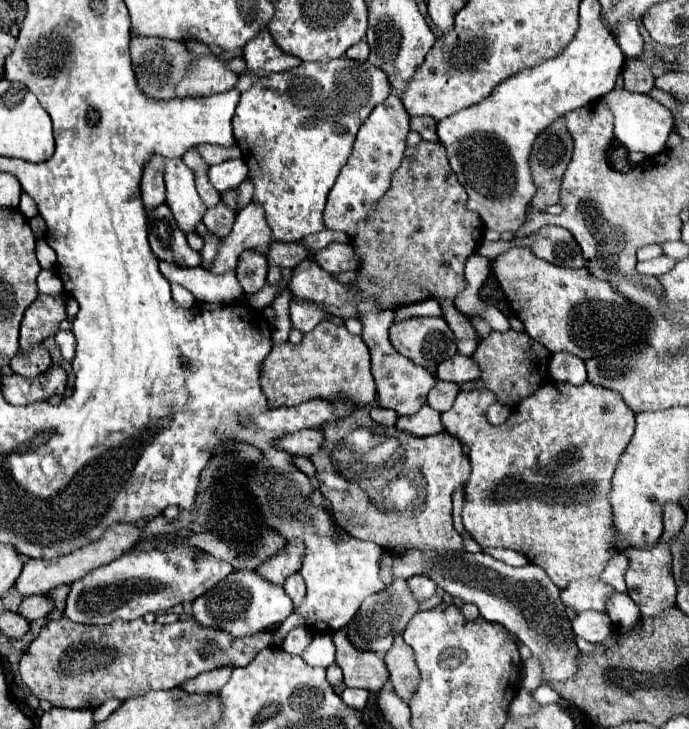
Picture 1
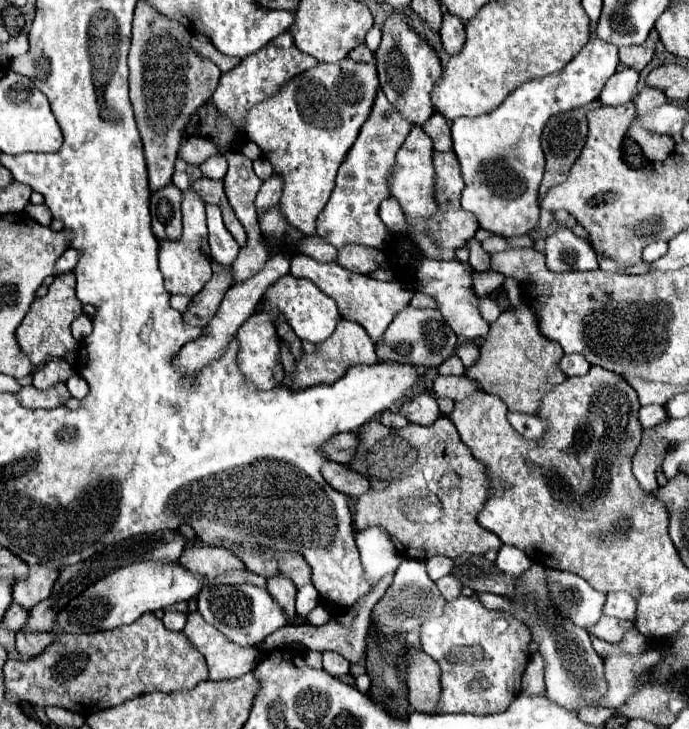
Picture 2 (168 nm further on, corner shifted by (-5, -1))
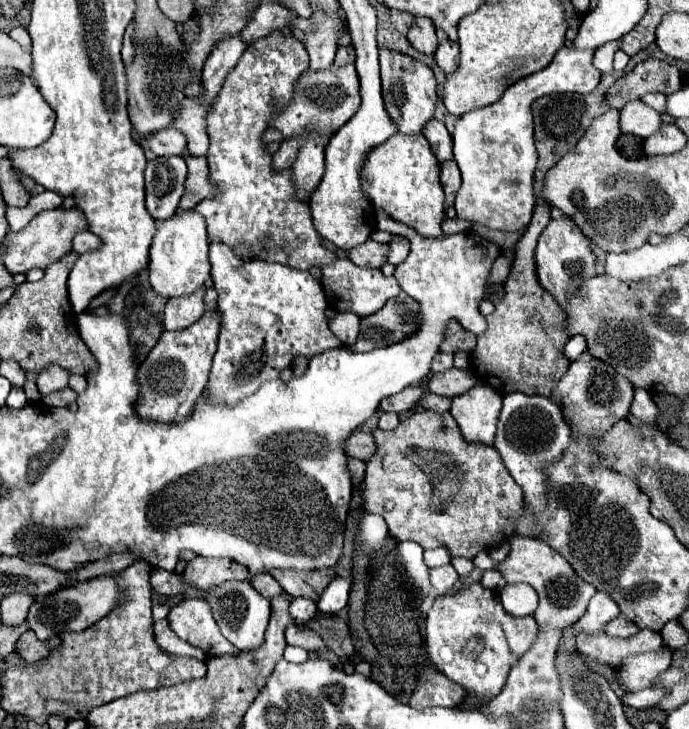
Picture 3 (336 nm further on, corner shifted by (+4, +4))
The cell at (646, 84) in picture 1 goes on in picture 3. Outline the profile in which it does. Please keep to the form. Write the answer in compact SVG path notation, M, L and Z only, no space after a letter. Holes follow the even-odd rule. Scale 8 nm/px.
M646 94L646 96L642 96L642 102L652 106L660 114L666 112L666 94Z

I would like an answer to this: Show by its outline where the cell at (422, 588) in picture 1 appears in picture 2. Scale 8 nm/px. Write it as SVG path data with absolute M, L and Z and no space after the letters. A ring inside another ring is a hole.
M431 557L427 559L427 575L431 581L439 581L443 575L447 575L453 567L453 561L449 557Z

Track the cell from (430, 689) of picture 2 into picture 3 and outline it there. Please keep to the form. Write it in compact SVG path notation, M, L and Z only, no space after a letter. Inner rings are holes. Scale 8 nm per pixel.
M426 670L420 674L418 688L414 690L410 698L412 708L432 708L432 706L444 706L444 708L456 708L464 700L464 688L454 684L450 678L446 678L442 672Z

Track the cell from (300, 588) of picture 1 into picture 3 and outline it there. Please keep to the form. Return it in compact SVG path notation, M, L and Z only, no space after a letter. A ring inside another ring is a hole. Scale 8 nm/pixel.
M292 598L290 602L290 614L298 622L310 622L316 616L316 612L316 602L310 598Z

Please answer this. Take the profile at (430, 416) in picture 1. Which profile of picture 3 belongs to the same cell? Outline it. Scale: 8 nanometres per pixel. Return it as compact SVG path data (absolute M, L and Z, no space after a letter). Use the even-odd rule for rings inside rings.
M416 384L416 386L408 386L406 390L384 398L384 400L380 402L380 408L382 408L384 412L402 414L402 412L408 412L408 410L418 402L418 398L422 398L422 394L424 394L422 386L418 386L418 384Z

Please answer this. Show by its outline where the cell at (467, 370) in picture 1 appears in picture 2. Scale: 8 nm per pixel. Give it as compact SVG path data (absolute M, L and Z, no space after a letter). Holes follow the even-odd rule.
M453 355L451 359L447 359L439 367L439 375L463 375L463 373L465 373L465 365L461 363L461 359L457 355Z

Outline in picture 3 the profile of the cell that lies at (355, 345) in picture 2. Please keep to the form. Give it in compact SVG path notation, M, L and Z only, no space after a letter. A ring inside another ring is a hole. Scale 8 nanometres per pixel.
M338 312L336 318L330 322L330 330L338 340L342 340L342 344L352 346L358 338L360 316L354 312Z

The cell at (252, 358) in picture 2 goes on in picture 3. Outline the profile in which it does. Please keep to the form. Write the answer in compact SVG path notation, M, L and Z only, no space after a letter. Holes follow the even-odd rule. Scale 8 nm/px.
M220 242L210 244L210 262L220 310L218 350L206 386L210 402L238 404L264 382L278 378L284 368L292 366L294 358L312 358L340 346L326 322L328 302L324 290L310 272L264 260L258 260L256 266L256 260L242 260L230 246Z

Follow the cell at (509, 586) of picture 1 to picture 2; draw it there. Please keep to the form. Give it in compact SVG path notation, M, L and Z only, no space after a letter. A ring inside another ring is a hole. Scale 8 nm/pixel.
M463 553L457 557L451 575L457 577L463 587L473 589L475 593L495 593L517 605L525 605L529 613L529 631L533 643L537 643L537 651L545 661L545 687L547 697L561 707L579 711L587 705L599 705L601 695L607 691L607 683L603 677L603 659L591 647L591 637L585 629L577 627L569 617L561 615L549 595L547 595L547 573L541 565L531 565L517 577L509 577L497 569L497 565L489 563L483 555ZM495 567L495 573L493 573Z

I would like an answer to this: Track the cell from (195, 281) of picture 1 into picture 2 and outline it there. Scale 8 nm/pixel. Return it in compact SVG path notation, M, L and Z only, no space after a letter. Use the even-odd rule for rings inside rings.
M189 187L183 193L183 235L179 243L159 247L159 269L165 277L165 289L171 295L197 295L203 285L211 279L211 257L207 247L207 225L205 225L205 203Z

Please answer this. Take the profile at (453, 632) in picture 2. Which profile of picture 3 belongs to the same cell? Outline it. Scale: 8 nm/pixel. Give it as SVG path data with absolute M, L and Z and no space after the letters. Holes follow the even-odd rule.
M480 582L460 588L458 592L452 592L452 594L438 596L426 616L426 646L428 646L430 660L450 680L462 684L466 694L484 698L484 702L488 702L490 698L500 694L510 668L530 650L530 646L536 640L536 634L538 634L538 624L536 624L534 616L524 616L524 618L510 616L502 608L498 592L484 588Z

